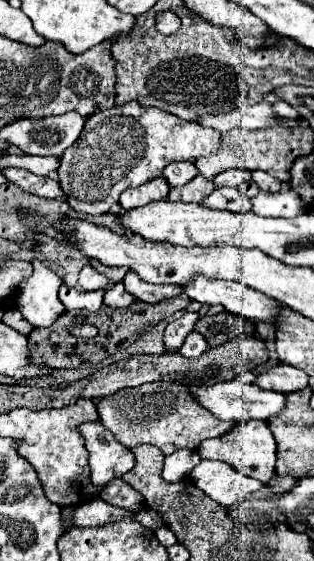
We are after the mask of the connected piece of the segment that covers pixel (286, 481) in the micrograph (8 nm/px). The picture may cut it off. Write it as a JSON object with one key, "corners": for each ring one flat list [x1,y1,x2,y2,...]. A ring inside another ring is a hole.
{"corners":[[274,477,270,483,268,483,268,487,272,489,272,491,280,491,280,493,284,493,284,491,290,491,292,487,296,485,296,479,294,477]]}

